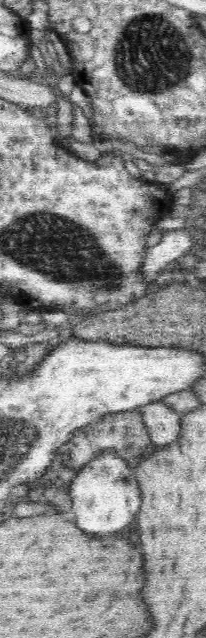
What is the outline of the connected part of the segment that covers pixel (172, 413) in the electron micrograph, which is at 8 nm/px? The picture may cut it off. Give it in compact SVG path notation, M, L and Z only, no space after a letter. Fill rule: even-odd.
M152 401L136 409L142 416L154 446L165 446L178 439L181 432L181 415L161 401Z

